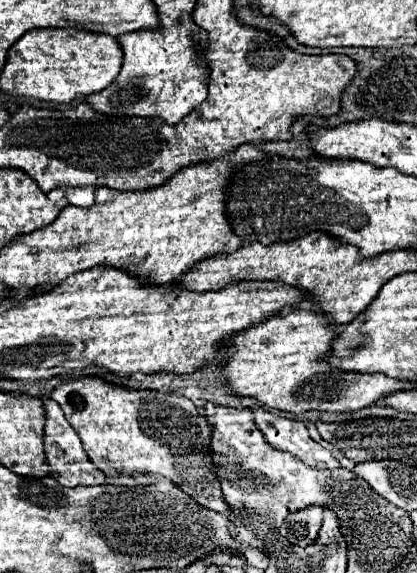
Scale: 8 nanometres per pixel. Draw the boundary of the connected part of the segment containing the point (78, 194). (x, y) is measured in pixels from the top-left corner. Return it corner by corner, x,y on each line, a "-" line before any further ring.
77,187
55,189
55,191
49,193
49,197
51,197
53,201
57,201
59,197
65,197
65,199
67,199
71,205
75,205
75,207
89,207
89,205
93,203
95,189
91,189
91,187
81,187
81,189
77,189

